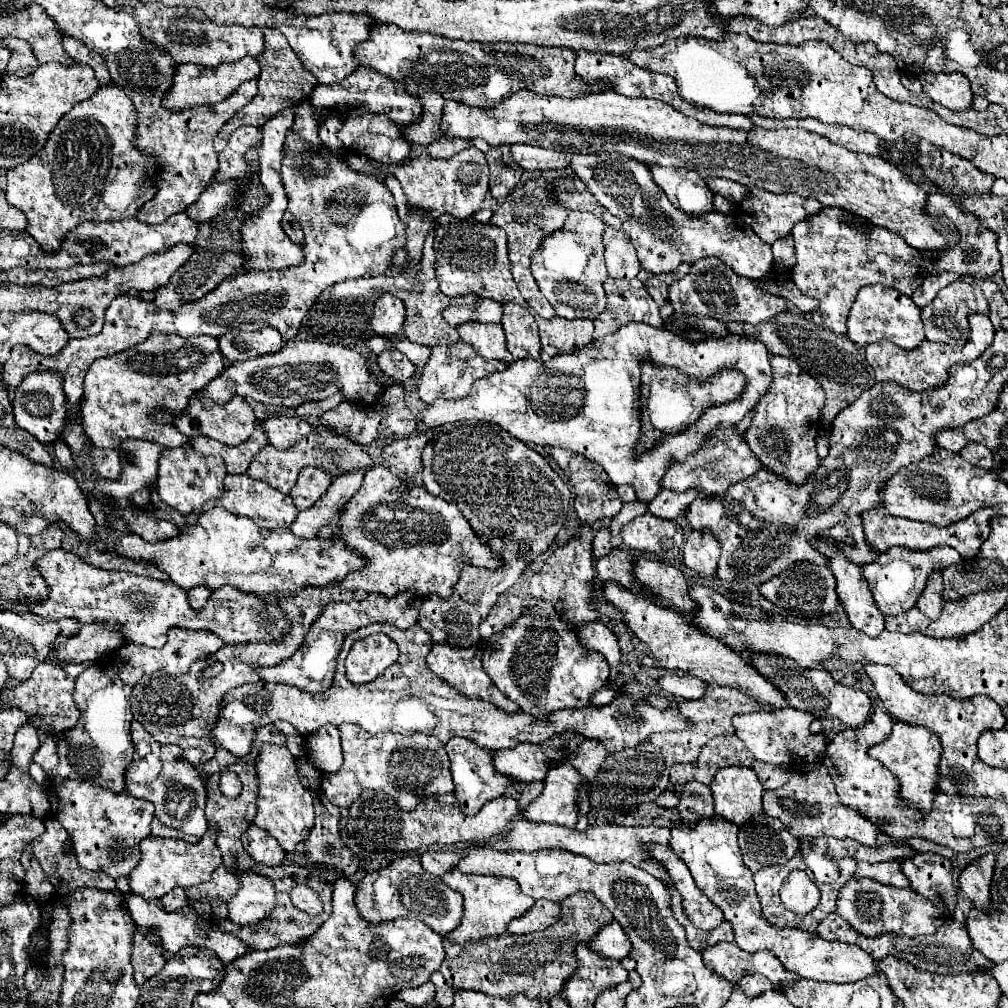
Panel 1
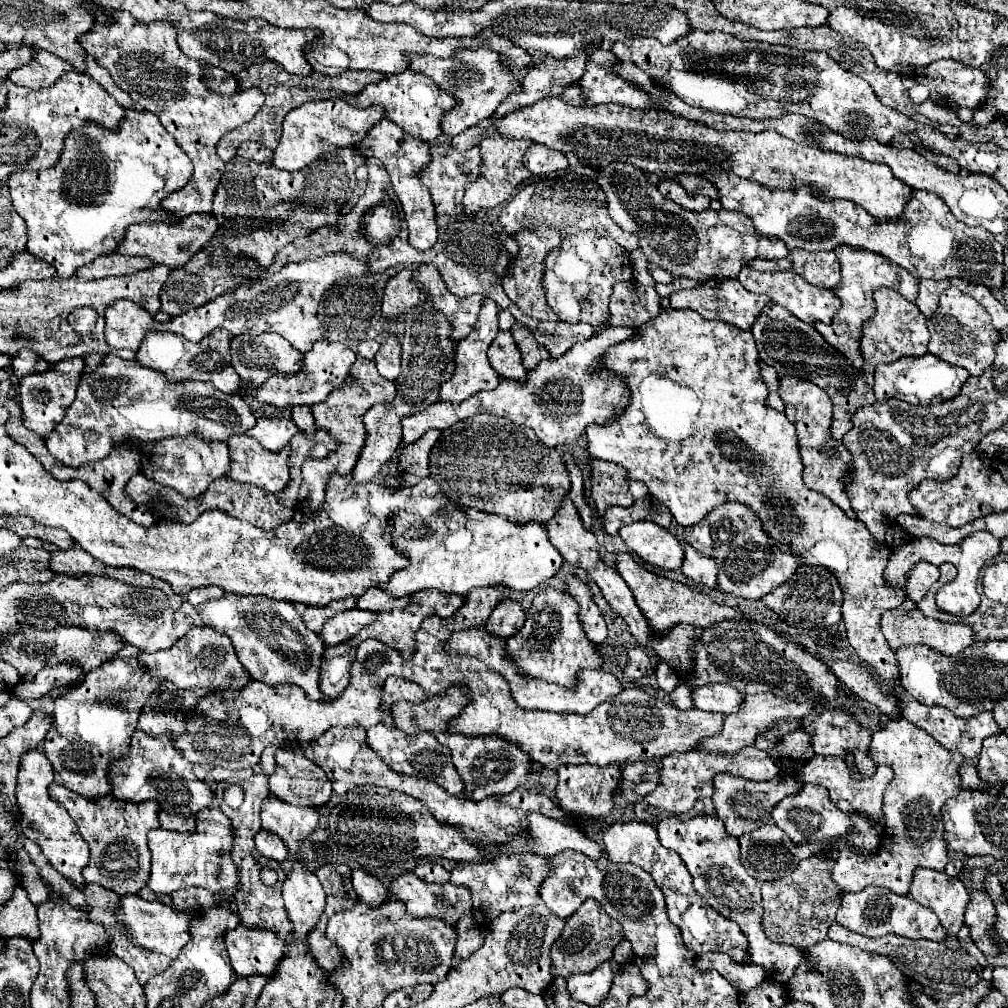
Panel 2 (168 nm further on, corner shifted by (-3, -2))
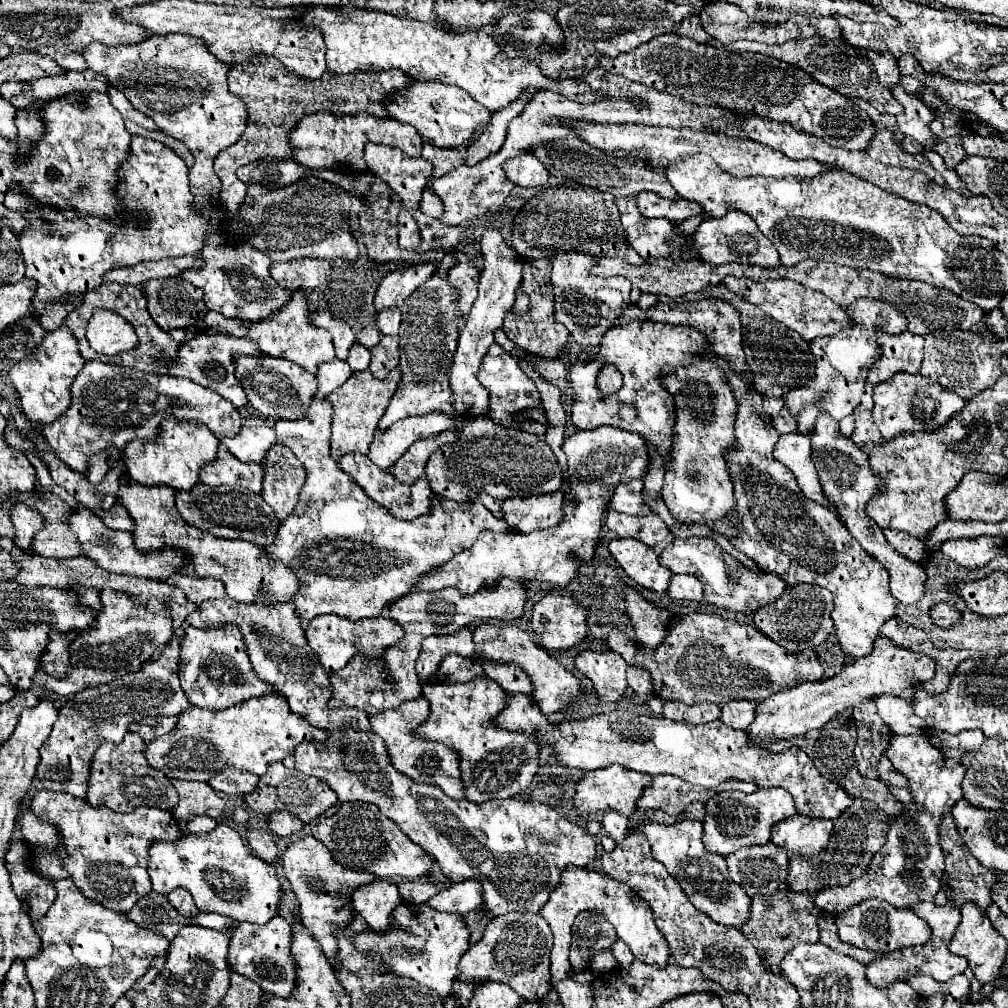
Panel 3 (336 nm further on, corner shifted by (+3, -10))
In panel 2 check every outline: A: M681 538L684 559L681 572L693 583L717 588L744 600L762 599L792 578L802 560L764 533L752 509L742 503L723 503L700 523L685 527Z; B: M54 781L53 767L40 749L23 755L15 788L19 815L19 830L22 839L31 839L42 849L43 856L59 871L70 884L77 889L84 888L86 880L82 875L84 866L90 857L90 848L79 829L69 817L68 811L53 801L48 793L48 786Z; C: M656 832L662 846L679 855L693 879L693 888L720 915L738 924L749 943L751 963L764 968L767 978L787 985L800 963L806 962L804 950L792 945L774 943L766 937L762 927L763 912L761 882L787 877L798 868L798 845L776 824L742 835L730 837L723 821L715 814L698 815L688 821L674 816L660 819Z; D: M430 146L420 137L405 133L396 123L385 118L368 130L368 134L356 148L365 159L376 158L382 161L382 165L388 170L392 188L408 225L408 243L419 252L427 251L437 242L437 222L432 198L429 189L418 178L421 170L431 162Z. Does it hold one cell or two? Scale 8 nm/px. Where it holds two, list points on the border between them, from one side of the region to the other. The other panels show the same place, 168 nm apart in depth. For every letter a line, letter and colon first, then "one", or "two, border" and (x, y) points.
A: two, border (683, 546), (690, 545), (713, 560), (716, 567), (717, 587)
B: one
C: two, border (738, 838), (739, 860), (745, 870), (759, 883)
D: one

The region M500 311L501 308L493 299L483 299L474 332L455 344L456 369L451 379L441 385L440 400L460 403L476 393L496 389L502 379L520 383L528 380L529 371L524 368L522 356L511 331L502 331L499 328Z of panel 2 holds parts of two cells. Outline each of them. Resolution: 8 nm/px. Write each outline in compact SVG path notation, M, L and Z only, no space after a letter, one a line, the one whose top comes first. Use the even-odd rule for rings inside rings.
M483 299L483 305L481 305L481 311L478 313L474 332L455 344L456 369L451 379L441 385L440 400L460 403L460 401L465 401L465 399L476 395L476 393L498 387L502 379L492 369L492 364L490 364L490 360L487 357L487 351L494 338L496 338L497 333L501 331L498 319L500 311L501 308L493 299Z
M500 331L487 351L492 369L499 378L524 383L528 370L524 368L522 356L511 331Z

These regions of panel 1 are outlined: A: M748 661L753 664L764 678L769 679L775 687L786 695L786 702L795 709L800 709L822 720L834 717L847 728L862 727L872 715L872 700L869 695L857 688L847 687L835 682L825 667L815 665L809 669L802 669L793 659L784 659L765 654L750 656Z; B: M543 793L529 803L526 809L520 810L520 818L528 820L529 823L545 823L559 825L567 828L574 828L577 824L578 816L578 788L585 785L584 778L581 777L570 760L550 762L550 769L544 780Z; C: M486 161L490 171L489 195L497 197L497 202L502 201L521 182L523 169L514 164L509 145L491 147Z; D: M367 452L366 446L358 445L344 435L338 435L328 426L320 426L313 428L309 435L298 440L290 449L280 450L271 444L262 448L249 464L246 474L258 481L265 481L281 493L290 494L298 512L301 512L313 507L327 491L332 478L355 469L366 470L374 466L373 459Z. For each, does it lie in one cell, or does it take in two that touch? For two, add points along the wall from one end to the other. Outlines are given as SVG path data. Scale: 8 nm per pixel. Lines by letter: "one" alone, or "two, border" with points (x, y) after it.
A: one
B: one
C: one
D: two, border (331, 478), (322, 469), (308, 465), (298, 474), (289, 491), (290, 493)

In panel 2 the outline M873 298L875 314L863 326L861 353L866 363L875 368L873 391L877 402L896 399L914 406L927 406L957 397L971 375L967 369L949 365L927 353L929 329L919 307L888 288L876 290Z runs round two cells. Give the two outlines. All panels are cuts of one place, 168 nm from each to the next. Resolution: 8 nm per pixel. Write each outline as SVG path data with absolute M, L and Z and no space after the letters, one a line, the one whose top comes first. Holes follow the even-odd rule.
M888 288L876 290L873 298L875 314L863 326L861 337L861 353L866 363L876 368L876 365L889 364L903 357L926 355L930 335L927 318L920 313L919 307Z
M931 353L922 357L903 357L889 364L876 365L874 369L874 396L877 402L900 400L914 406L937 405L959 395L962 385L970 378L963 367L949 365Z

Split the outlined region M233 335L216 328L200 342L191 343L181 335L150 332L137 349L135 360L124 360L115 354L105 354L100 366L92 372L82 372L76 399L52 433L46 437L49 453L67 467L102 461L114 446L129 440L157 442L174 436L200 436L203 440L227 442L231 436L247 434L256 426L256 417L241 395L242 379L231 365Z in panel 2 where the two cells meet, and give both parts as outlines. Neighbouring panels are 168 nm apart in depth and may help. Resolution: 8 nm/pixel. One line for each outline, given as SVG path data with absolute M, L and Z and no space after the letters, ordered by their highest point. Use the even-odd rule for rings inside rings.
M216 328L200 342L191 343L181 335L169 332L150 332L137 349L135 361L140 365L163 373L170 381L209 381L218 391L227 394L241 394L242 379L231 365L231 341L233 335L222 328Z
M105 354L100 366L92 372L82 372L77 386L76 399L65 409L65 414L52 433L46 437L49 453L67 467L81 466L102 461L114 446L122 446L129 440L157 442L174 436L200 436L203 440L227 442L231 436L247 434L256 426L256 417L241 394L222 393L209 381L170 381L163 373L124 360L115 354Z

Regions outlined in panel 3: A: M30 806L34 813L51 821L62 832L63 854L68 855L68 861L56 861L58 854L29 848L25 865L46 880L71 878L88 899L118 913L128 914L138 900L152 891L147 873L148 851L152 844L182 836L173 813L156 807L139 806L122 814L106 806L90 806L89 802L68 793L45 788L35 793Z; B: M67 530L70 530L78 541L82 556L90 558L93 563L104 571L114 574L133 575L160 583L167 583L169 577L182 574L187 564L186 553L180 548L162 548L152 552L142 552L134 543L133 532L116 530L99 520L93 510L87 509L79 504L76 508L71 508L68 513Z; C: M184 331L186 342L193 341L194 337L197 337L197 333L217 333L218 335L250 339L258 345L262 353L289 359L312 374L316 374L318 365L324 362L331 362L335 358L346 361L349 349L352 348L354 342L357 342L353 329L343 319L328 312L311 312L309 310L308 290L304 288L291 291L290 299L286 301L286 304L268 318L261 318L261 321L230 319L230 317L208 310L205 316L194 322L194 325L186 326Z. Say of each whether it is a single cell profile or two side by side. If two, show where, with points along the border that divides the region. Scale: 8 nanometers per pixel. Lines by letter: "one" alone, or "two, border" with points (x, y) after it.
A: one
B: one
C: two, border (311, 312), (309, 320), (316, 326), (326, 330), (332, 338), (335, 357)

